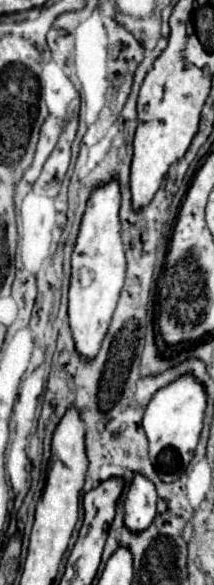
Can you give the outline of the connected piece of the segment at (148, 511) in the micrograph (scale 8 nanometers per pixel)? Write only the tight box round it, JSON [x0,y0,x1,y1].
[125,475,155,533]

